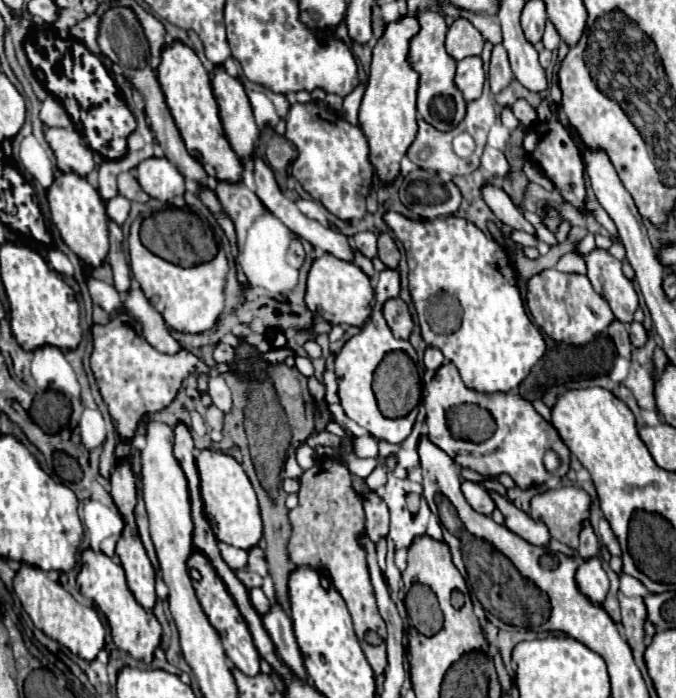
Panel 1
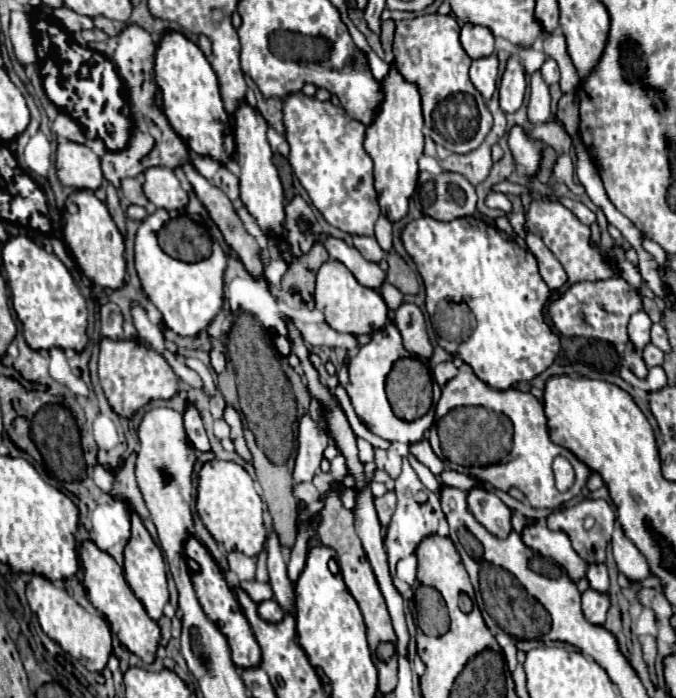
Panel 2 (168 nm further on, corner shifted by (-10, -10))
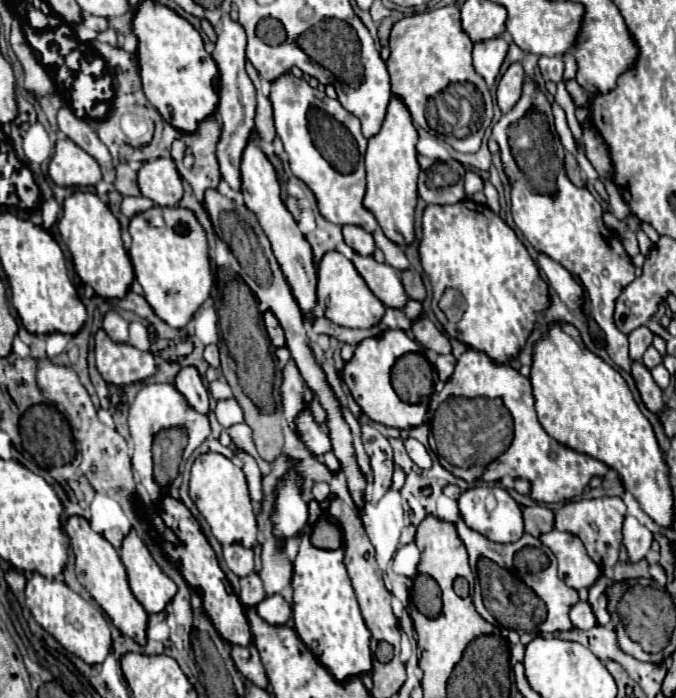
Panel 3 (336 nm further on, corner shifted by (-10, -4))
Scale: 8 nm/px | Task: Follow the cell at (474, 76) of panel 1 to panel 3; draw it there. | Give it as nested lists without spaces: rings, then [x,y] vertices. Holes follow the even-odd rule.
[[[502,37],[474,43],[474,51],[472,51],[474,69],[478,75],[484,77],[484,81],[490,87],[496,83],[496,77],[506,59],[506,53],[508,53],[508,43]]]

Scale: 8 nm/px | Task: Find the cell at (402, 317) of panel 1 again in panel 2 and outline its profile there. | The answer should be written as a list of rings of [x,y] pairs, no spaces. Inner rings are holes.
[[[402,303],[396,309],[396,327],[404,339],[404,347],[408,353],[416,357],[430,359],[432,357],[432,345],[426,333],[426,323],[422,311],[414,303]]]

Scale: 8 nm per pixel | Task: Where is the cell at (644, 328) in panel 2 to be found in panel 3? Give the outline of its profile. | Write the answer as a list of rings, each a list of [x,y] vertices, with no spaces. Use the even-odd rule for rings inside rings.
[[[642,325],[638,329],[634,329],[630,335],[628,335],[628,341],[630,341],[630,359],[632,361],[642,361],[642,355],[644,351],[652,345],[652,331]]]

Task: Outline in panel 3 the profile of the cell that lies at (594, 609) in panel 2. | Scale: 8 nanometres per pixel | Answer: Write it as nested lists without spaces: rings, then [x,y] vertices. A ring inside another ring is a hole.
[[[576,603],[572,609],[570,609],[570,621],[572,621],[572,625],[576,627],[576,629],[582,629],[582,631],[586,631],[586,629],[592,629],[594,625],[596,625],[596,619],[594,619],[594,613],[592,613],[592,609],[590,609],[590,605],[588,603]]]

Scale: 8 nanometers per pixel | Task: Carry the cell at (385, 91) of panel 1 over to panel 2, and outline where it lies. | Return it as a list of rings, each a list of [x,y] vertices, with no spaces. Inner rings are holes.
[[[394,65],[382,81],[382,95],[374,121],[366,127],[364,147],[374,161],[374,187],[378,191],[380,209],[390,221],[398,221],[408,213],[408,199],[416,189],[418,179],[418,159],[424,153],[422,103],[418,87],[402,79]]]

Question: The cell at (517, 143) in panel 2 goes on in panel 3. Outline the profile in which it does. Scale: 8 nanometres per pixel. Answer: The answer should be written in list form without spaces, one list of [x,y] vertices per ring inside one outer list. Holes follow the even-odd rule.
[[[526,79],[520,101],[514,105],[512,111],[504,113],[502,119],[492,127],[492,137],[500,145],[500,157],[502,157],[504,173],[508,175],[510,185],[512,185],[510,209],[512,209],[514,223],[522,231],[526,241],[538,253],[548,255],[550,259],[560,263],[564,269],[568,269],[572,275],[576,275],[582,281],[582,285],[586,287],[586,293],[592,301],[592,315],[594,315],[596,323],[602,327],[602,331],[606,333],[608,355],[612,357],[612,361],[620,369],[630,371],[632,361],[628,357],[628,337],[614,325],[614,305],[618,299],[618,293],[622,293],[622,289],[626,285],[630,285],[630,281],[634,281],[632,259],[626,253],[626,249],[622,247],[618,235],[604,225],[602,205],[592,197],[592,193],[588,189],[580,189],[568,179],[562,155],[560,155],[560,165],[556,165],[558,191],[554,195],[538,195],[538,193],[528,189],[526,179],[522,177],[522,173],[520,173],[520,169],[518,169],[518,165],[510,153],[508,131],[510,131],[510,125],[514,121],[518,121],[530,107],[540,107],[544,113],[552,111],[542,89],[538,89],[538,85],[534,81]]]

